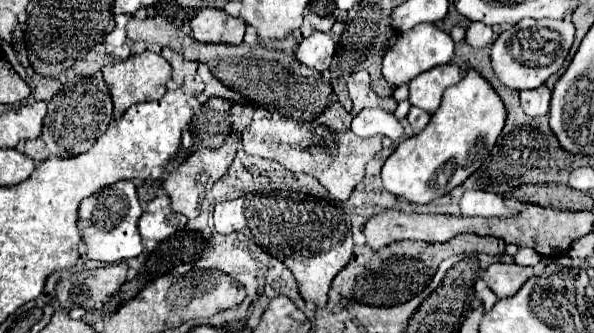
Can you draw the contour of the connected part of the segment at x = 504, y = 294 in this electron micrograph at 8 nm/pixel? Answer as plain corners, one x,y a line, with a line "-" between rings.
496,262
486,270
486,284
488,288
498,296
498,298
510,298
514,296
524,284
526,280
530,280
534,276
534,268
532,266
518,266
518,264
504,264
504,262

